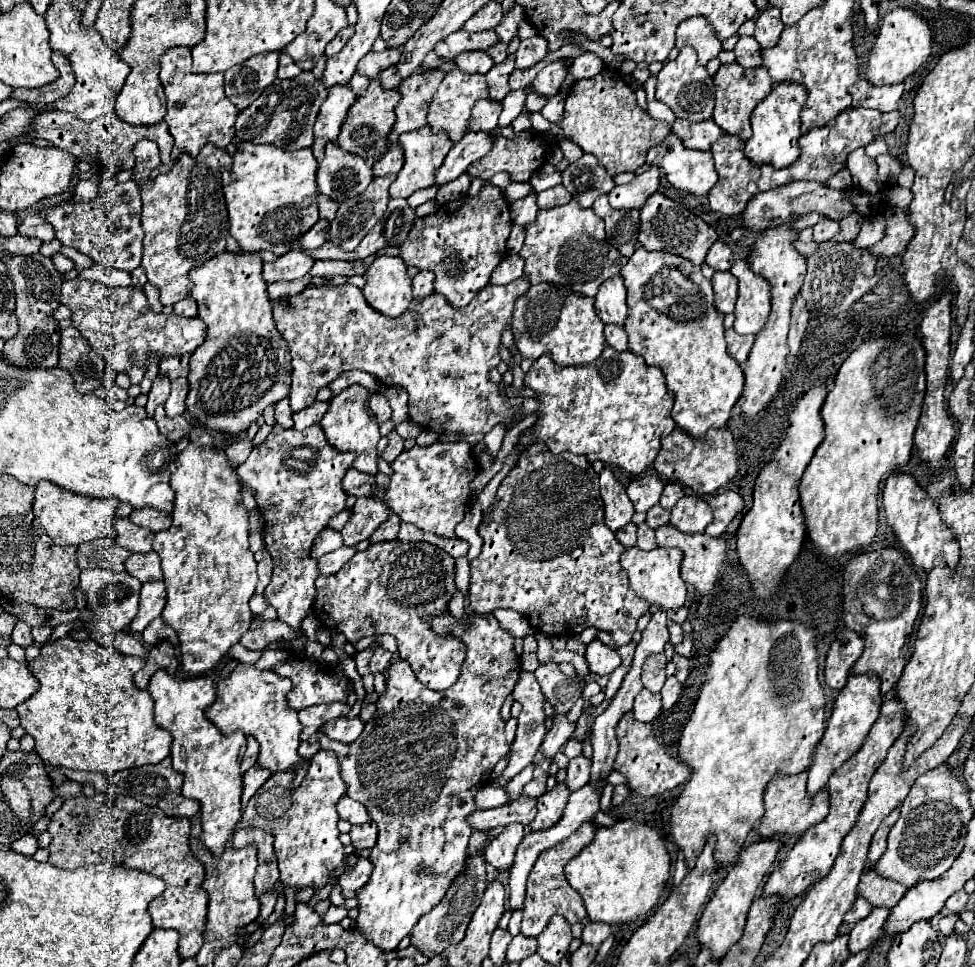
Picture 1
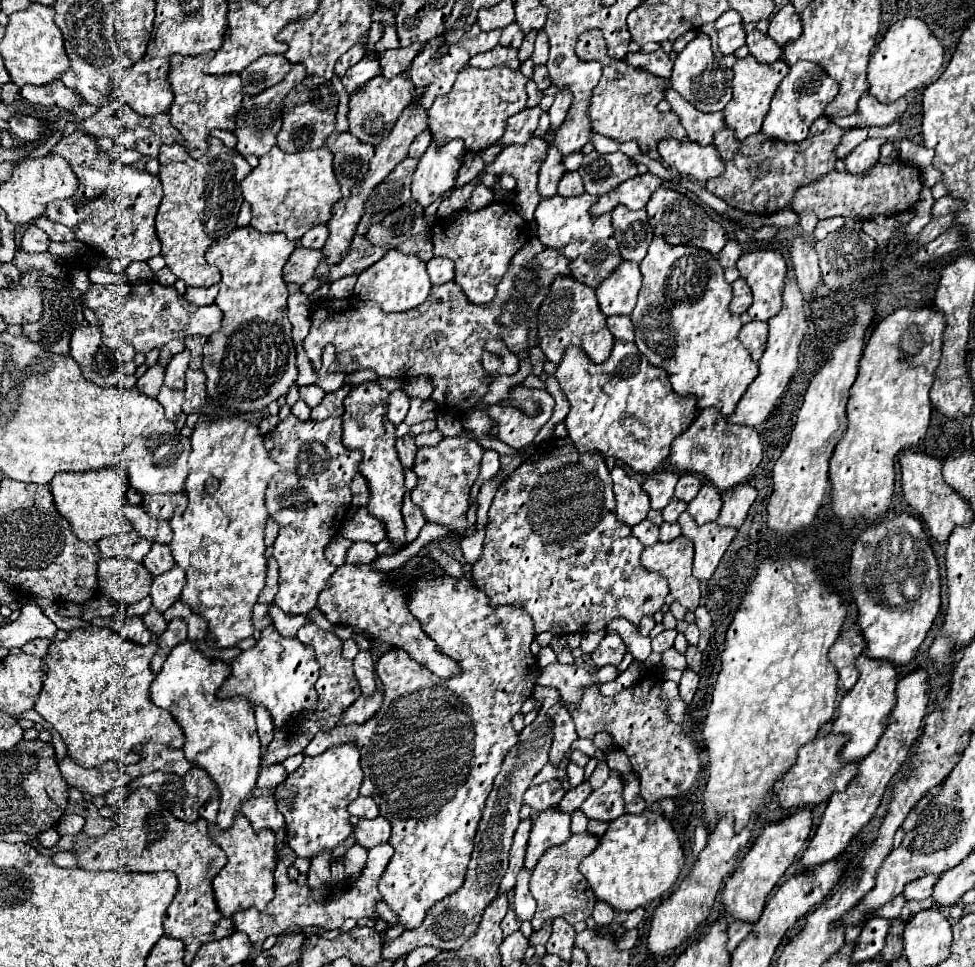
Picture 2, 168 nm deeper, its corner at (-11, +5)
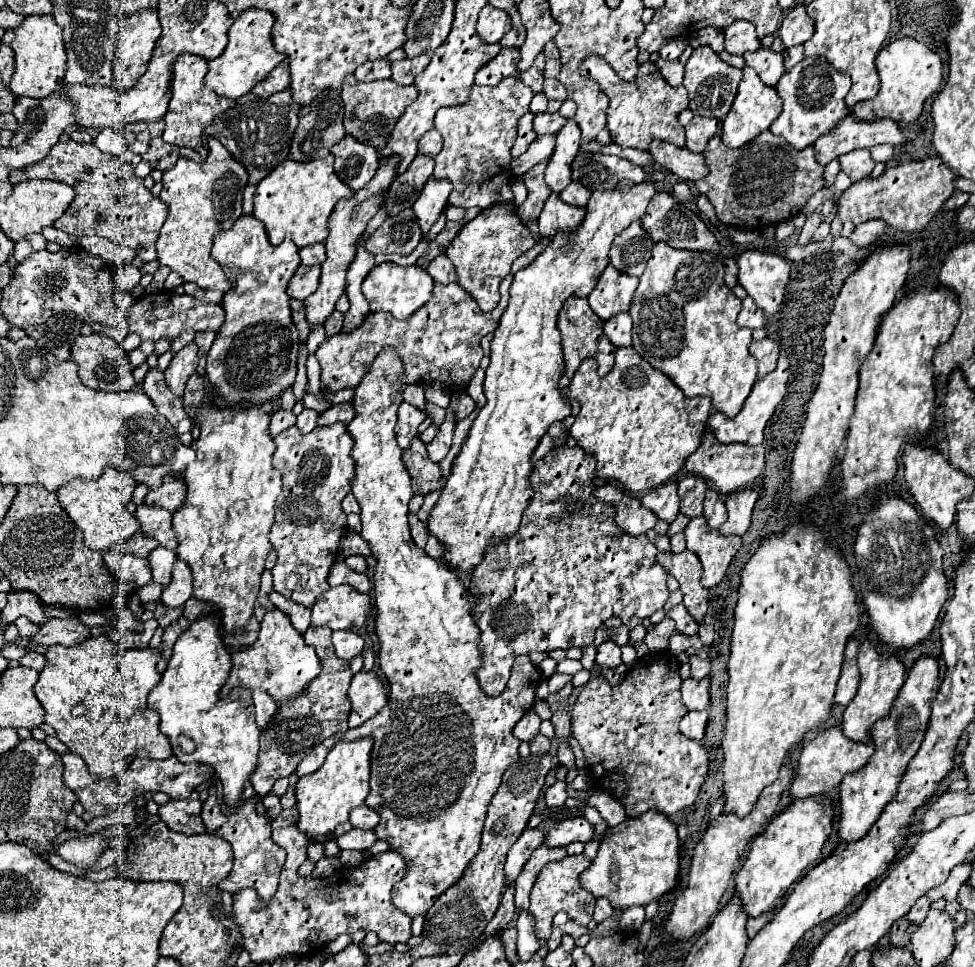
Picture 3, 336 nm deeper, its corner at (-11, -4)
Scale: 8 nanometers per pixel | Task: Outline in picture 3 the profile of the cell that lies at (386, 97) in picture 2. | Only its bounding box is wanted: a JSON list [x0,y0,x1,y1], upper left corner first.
[344,80,418,150]

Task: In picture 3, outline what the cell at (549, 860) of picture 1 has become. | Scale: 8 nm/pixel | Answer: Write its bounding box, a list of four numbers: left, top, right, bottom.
[528,854,596,942]

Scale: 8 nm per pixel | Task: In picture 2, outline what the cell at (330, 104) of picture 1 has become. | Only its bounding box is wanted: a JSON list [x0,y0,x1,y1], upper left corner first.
[342,55,382,93]

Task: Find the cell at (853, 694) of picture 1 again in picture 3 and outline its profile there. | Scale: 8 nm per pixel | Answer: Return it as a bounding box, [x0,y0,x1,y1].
[842,642,904,742]

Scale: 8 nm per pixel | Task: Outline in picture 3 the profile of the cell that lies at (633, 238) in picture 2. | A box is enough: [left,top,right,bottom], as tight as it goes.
[610,222,652,276]

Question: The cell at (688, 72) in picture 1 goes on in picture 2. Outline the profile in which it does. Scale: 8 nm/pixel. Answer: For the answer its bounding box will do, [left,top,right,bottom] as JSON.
[672,33,732,113]

